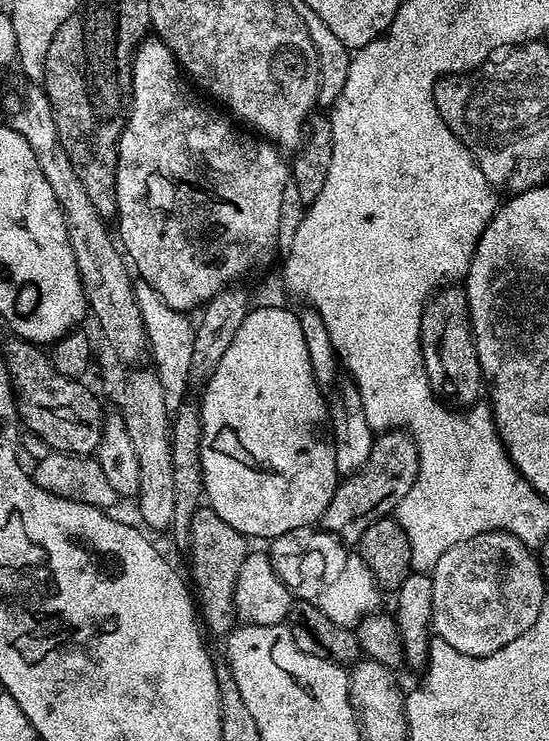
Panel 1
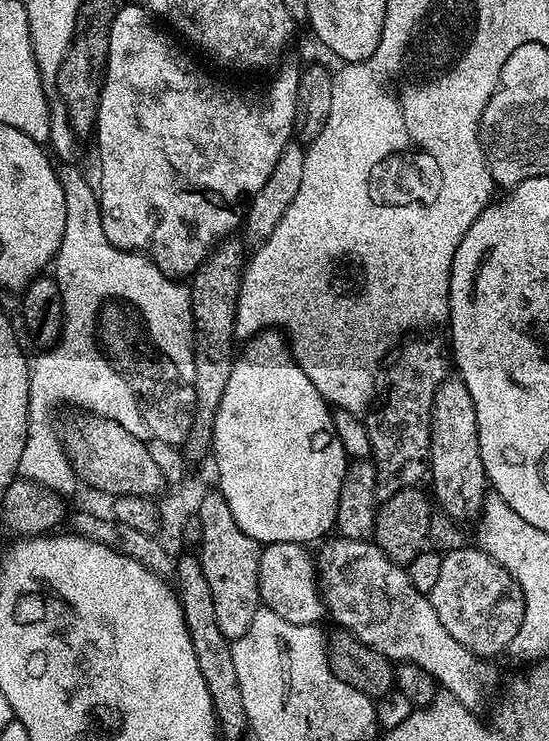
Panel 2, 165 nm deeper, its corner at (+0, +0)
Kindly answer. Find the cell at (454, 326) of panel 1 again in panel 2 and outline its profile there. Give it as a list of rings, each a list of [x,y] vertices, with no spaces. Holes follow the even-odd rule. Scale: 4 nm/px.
[[[456,374],[449,375],[447,380],[442,381],[441,384],[439,384],[439,386],[436,387],[436,393],[434,394],[434,402],[432,403],[431,426],[432,426],[432,447],[430,449],[430,480],[431,480],[431,476],[432,476],[432,488],[430,487],[431,495],[434,497],[435,503],[438,505],[438,508],[439,508],[438,503],[440,503],[441,510],[445,512],[445,514],[443,513],[443,515],[445,517],[447,517],[447,519],[449,521],[457,522],[456,520],[472,520],[472,519],[473,519],[472,521],[475,521],[477,519],[477,517],[479,517],[481,515],[481,513],[483,513],[483,510],[484,510],[484,497],[486,495],[486,477],[484,474],[484,467],[482,466],[482,454],[480,453],[480,447],[478,446],[478,424],[476,422],[476,415],[474,414],[474,404],[472,402],[472,399],[470,398],[470,392],[468,390],[466,390],[466,386],[464,385],[463,380],[460,379],[459,375],[456,375]]]

